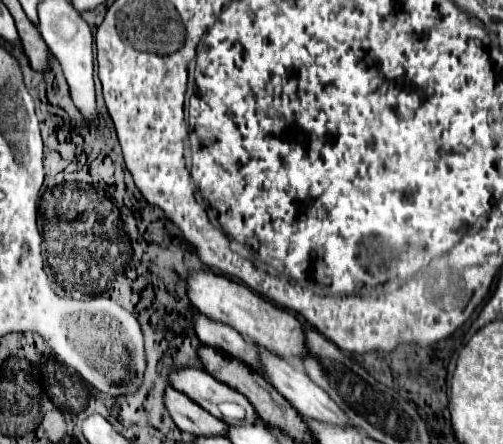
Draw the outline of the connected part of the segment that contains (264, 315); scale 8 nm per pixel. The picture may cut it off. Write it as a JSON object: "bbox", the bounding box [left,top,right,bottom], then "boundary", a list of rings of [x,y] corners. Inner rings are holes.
{"bbox":[189,271,307,359],"boundary":[[[199,271],[189,275],[189,299],[199,311],[211,315],[211,319],[219,319],[221,323],[235,327],[235,331],[239,331],[239,335],[243,335],[245,339],[259,343],[259,347],[267,347],[267,351],[275,351],[275,355],[283,359],[303,359],[303,355],[307,353],[305,331],[301,329],[301,323],[291,313],[275,307],[273,303],[267,303],[245,285],[233,283],[227,277],[215,275],[211,271]]]}

